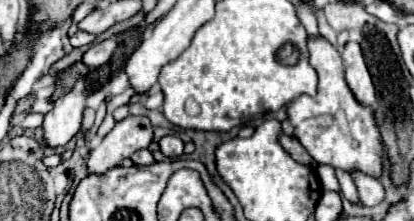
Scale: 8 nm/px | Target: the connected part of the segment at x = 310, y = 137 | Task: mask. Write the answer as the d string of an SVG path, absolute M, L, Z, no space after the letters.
M307 37L307 49L309 49L309 63L319 75L319 85L317 85L317 95L299 95L287 105L287 121L293 125L293 135L299 139L299 143L309 151L309 155L315 159L315 163L325 163L335 169L345 169L353 171L359 169L371 177L379 177L383 165L383 143L379 143L379 129L375 127L375 119L369 107L363 107L353 95L351 89L347 87L343 79L343 63L341 63L341 53L323 37Z

